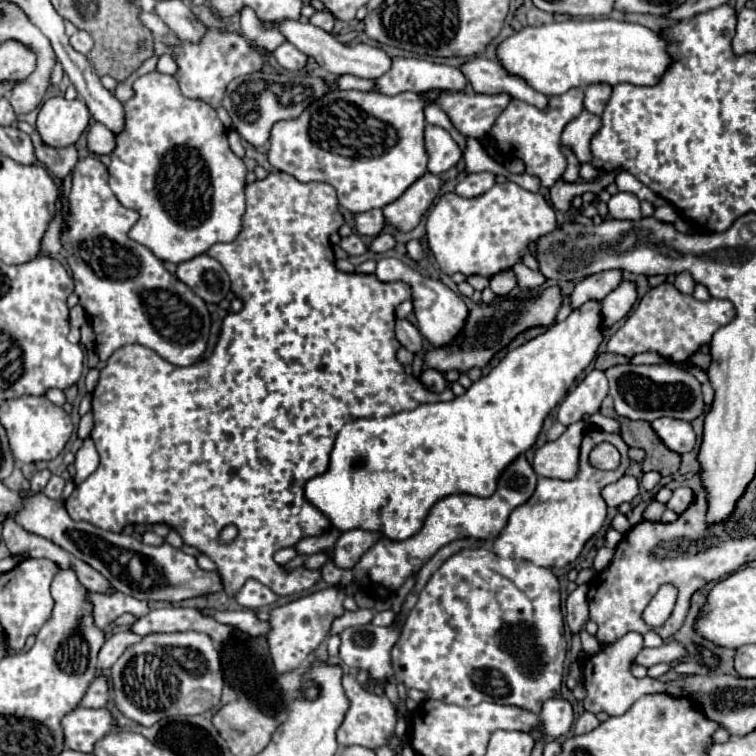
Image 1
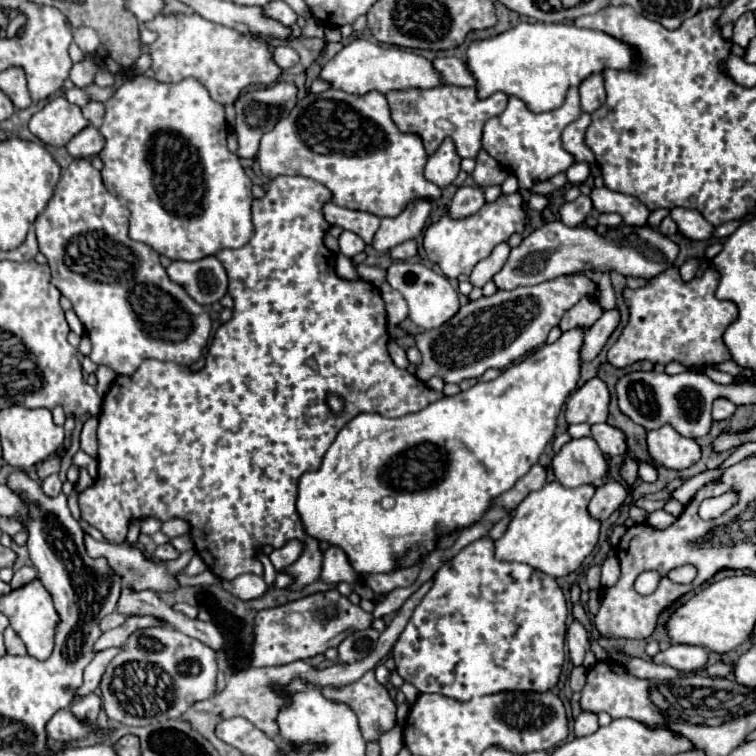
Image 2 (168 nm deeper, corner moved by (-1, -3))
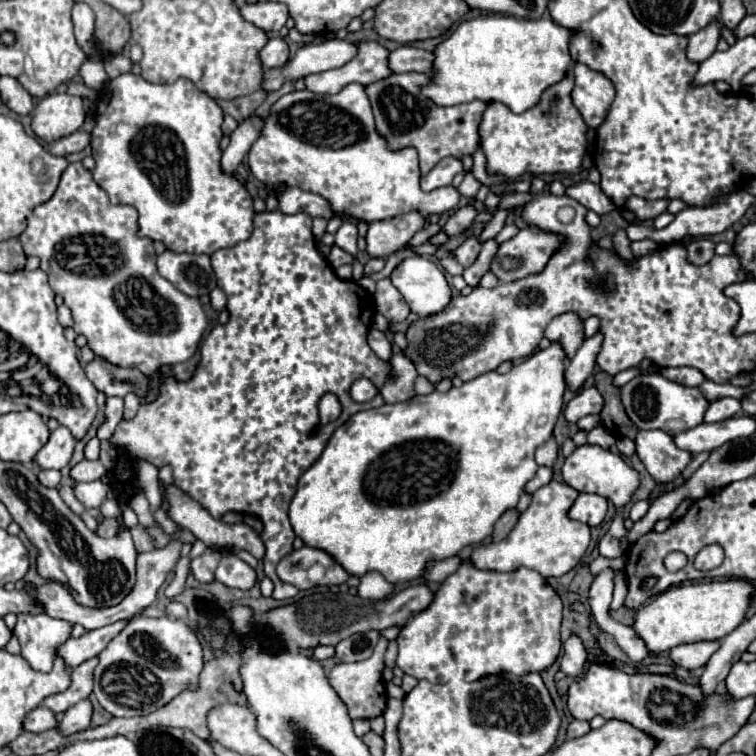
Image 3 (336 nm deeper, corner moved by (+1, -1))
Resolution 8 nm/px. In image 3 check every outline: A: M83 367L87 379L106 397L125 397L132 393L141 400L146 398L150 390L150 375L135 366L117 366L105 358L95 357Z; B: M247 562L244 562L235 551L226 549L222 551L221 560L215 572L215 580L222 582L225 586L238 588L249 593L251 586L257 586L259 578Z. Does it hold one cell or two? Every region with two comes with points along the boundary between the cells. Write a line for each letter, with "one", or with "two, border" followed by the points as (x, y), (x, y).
A: one
B: one

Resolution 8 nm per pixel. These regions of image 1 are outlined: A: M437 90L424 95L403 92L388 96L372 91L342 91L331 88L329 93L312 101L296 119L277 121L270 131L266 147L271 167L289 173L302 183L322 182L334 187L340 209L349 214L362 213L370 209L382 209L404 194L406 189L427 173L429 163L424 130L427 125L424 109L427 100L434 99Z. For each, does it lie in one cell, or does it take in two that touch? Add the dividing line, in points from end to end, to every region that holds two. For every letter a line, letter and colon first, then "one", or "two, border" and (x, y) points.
A: one

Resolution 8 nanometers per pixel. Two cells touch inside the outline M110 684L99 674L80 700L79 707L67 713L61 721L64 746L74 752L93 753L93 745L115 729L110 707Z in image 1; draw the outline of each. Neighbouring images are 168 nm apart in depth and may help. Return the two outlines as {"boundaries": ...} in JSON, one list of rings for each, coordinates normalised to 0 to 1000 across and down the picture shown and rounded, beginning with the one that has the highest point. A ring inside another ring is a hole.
{"boundaries":[[[[131,892],[126,894],[116,913],[106,926],[104,934],[120,938],[139,937],[146,933],[146,905]]],[[[101,935],[81,954],[85,987],[98,995],[123,996],[123,985],[152,964],[151,943],[146,935],[120,938]]]]}

